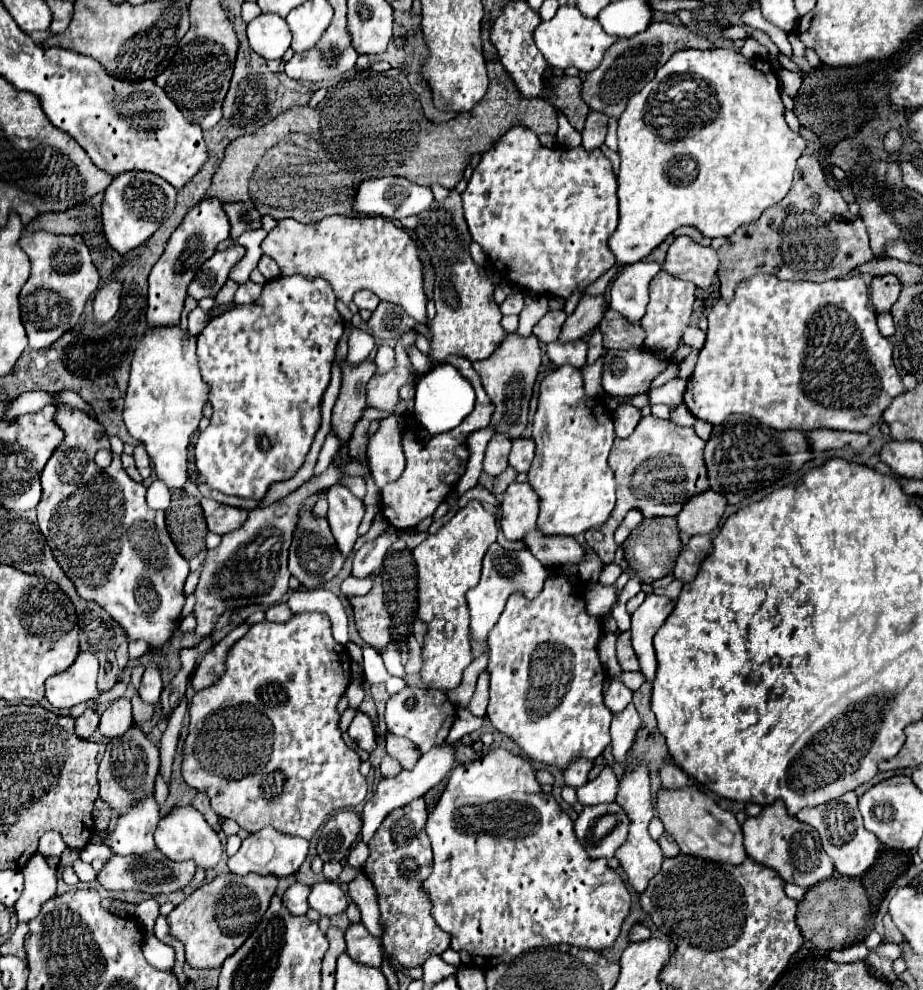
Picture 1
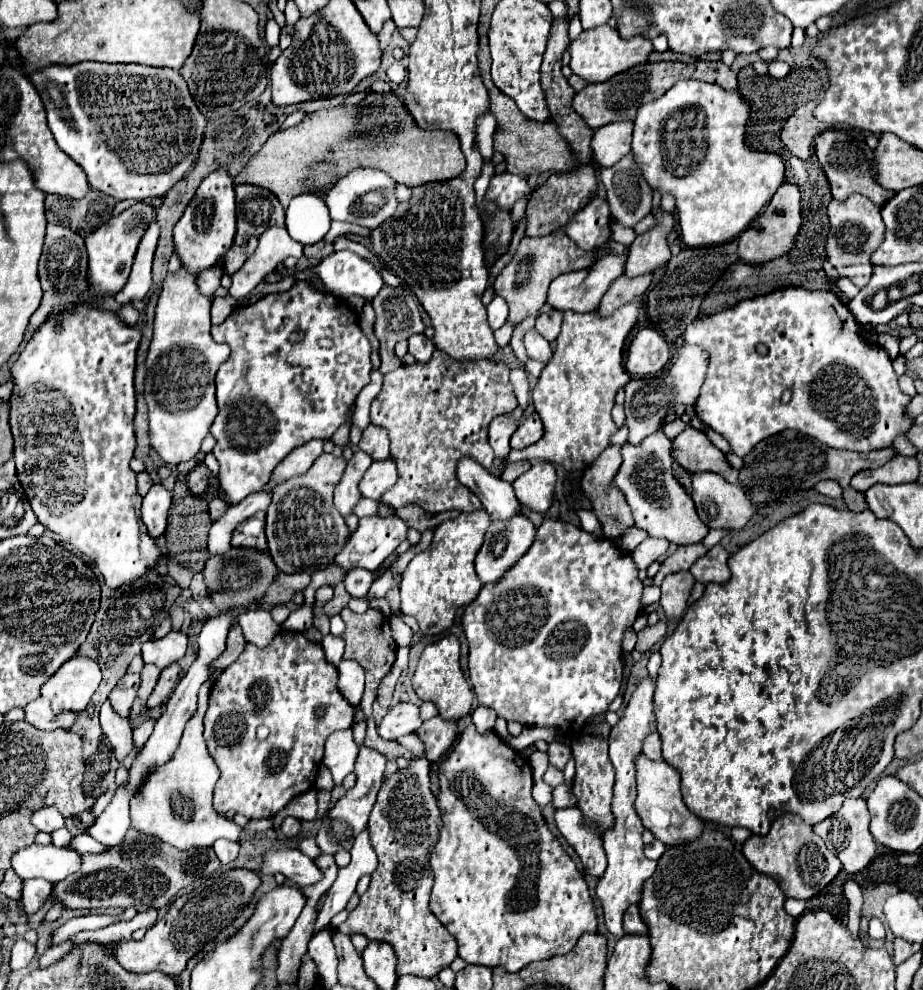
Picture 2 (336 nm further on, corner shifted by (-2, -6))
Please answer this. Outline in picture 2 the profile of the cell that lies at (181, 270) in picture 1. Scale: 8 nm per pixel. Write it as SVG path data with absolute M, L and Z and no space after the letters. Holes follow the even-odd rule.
M217 170L201 182L185 214L175 224L173 228L175 250L173 252L179 256L183 268L189 268L189 272L199 272L201 266L209 268L227 254L227 250L233 246L233 232L235 232L233 180L227 176L225 170Z

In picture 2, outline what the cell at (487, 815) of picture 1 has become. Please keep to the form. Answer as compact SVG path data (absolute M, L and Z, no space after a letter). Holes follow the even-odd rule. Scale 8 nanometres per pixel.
M471 724L465 728L465 732L459 736L455 746L451 748L449 756L439 766L439 784L441 784L441 792L437 796L437 802L439 802L439 810L443 816L443 830L441 830L439 842L435 844L433 852L431 852L431 858L429 858L429 864L431 864L433 874L435 874L435 884L431 890L429 906L431 906L431 912L437 916L437 920L457 940L459 956L467 964L479 964L479 966L487 966L487 968L501 966L507 972L517 972L531 962L547 960L547 958L553 958L557 954L571 952L583 934L597 932L597 914L595 914L595 904L589 896L587 882L585 882L583 874L577 870L571 856L561 848L559 840L551 834L551 830L549 830L549 826L541 814L541 806L531 796L533 776L531 776L531 766L527 760L523 760L511 746L507 746L503 740L499 740L499 736L495 732L477 734L475 726Z

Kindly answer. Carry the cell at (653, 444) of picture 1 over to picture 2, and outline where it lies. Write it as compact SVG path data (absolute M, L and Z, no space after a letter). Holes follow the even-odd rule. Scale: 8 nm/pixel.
M695 428L683 430L673 440L671 458L689 474L715 472L715 474L721 474L727 482L737 484L737 470L725 464L723 452L717 450L701 430L695 430Z

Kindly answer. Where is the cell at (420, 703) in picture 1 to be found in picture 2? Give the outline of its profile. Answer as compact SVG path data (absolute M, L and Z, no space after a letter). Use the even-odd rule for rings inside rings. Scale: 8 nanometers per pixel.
M399 702L397 706L389 708L385 718L379 724L379 736L385 740L395 740L405 734L415 732L423 724L419 706L411 702Z

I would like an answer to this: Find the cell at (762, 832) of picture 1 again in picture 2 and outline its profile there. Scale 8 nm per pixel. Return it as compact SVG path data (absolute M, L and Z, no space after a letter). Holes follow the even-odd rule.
M783 814L773 824L769 834L745 840L743 856L761 874L773 876L787 898L811 898L821 892L841 870L839 858L827 850L825 842L795 814Z

